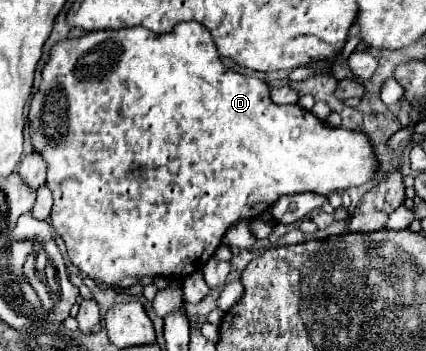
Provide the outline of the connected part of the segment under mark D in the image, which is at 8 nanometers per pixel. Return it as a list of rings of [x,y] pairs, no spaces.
[[[180,22],[176,24],[170,32],[166,34],[152,34],[152,30],[144,30],[144,28],[132,28],[132,30],[110,30],[110,34],[104,34],[104,32],[92,32],[92,34],[84,34],[80,38],[74,38],[74,40],[62,40],[62,42],[56,42],[50,50],[50,60],[46,62],[44,70],[42,70],[42,82],[40,82],[40,88],[38,92],[34,94],[32,102],[30,104],[46,104],[44,110],[42,110],[42,116],[40,116],[40,128],[36,130],[30,130],[30,140],[32,140],[32,146],[34,150],[46,160],[48,164],[48,172],[46,172],[46,186],[52,190],[52,196],[54,196],[54,206],[52,206],[52,216],[50,216],[50,224],[54,226],[56,234],[64,240],[66,244],[66,250],[68,250],[68,256],[72,260],[72,264],[76,268],[80,268],[82,274],[86,274],[88,278],[92,280],[98,280],[102,284],[108,284],[108,286],[118,286],[118,282],[122,278],[128,278],[128,276],[136,276],[136,278],[142,278],[142,276],[166,276],[166,278],[184,278],[184,276],[190,276],[194,272],[198,272],[210,258],[212,254],[216,252],[216,248],[220,246],[222,242],[222,236],[224,232],[236,224],[238,220],[252,220],[256,216],[260,216],[264,210],[268,210],[280,196],[284,194],[298,194],[298,192],[316,192],[316,194],[322,194],[322,196],[328,196],[330,192],[334,190],[346,190],[350,186],[360,186],[364,182],[368,182],[374,172],[376,172],[376,158],[374,158],[374,152],[372,152],[372,144],[370,140],[362,134],[362,132],[350,132],[350,130],[342,130],[342,128],[328,128],[324,122],[320,122],[314,114],[302,110],[298,104],[274,104],[272,98],[270,98],[270,88],[266,86],[266,82],[254,78],[254,76],[246,76],[246,74],[240,74],[240,72],[234,72],[230,68],[226,68],[220,60],[220,54],[218,54],[218,48],[210,36],[210,32],[200,26],[198,22]]]

